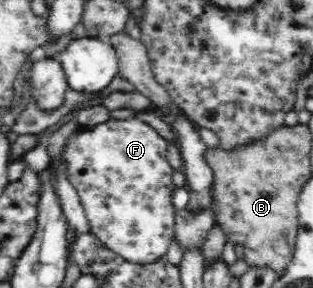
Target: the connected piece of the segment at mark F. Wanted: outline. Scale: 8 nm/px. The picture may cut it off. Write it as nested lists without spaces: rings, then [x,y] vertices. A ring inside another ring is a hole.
[[[134,118],[134,120],[117,120],[110,119],[108,122],[96,124],[93,127],[82,127],[66,138],[64,150],[59,154],[58,158],[66,163],[67,179],[73,184],[73,187],[79,194],[84,212],[86,213],[88,222],[90,223],[91,232],[94,233],[111,251],[123,256],[128,262],[134,264],[152,264],[162,256],[166,255],[168,244],[172,242],[175,232],[175,210],[172,206],[172,192],[177,188],[172,181],[173,170],[166,159],[166,139],[160,138],[158,132],[146,123]]]

